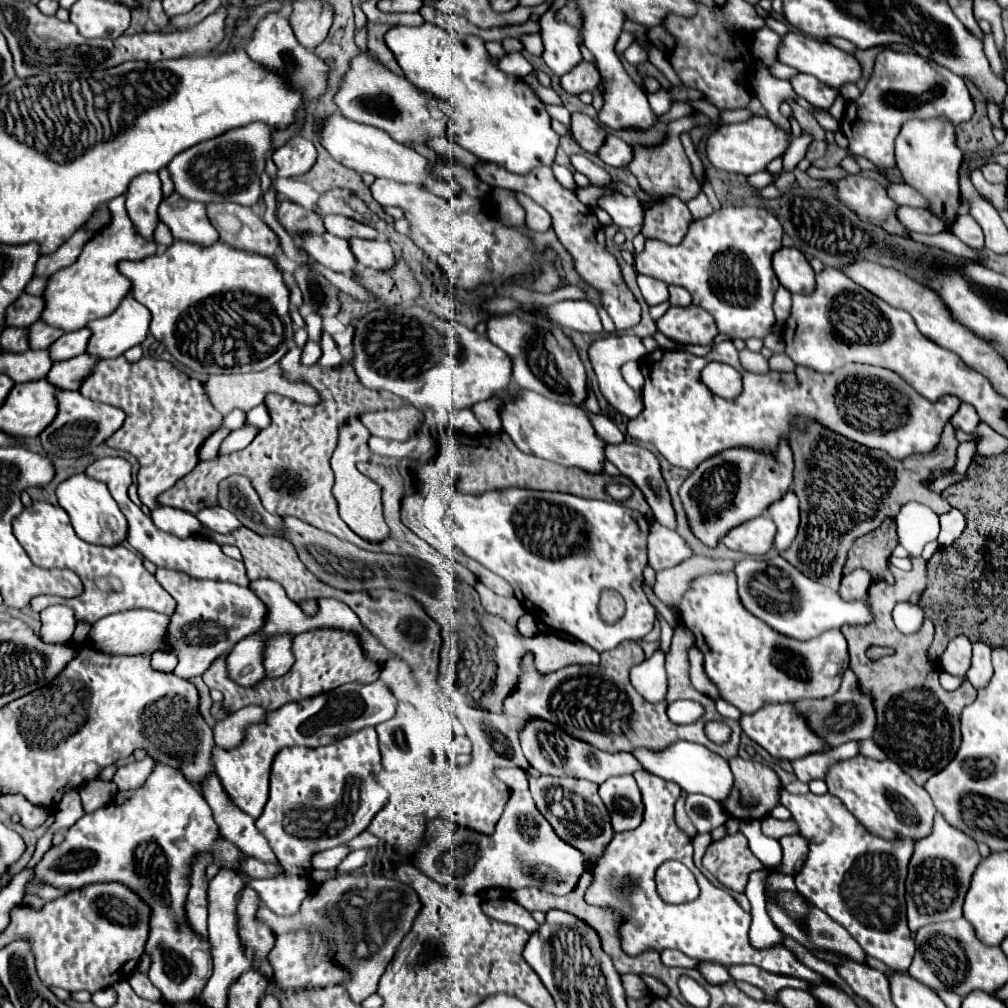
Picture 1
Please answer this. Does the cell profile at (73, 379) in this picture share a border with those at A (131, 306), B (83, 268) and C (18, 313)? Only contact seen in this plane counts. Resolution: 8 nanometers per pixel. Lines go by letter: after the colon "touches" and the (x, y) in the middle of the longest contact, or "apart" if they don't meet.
A: touches (93, 354)
B: apart
C: apart

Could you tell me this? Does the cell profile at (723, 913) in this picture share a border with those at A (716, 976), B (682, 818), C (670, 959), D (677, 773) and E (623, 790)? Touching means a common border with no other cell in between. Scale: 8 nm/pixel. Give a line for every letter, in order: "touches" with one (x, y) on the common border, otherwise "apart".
A: touches (715, 963)
B: touches (675, 820)
C: touches (682, 952)
D: touches (663, 778)
E: touches (643, 805)

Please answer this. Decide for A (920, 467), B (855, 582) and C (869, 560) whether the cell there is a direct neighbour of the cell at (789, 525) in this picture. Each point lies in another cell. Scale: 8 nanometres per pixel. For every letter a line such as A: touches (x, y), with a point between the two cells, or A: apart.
A: touches (798, 515)
B: apart
C: apart

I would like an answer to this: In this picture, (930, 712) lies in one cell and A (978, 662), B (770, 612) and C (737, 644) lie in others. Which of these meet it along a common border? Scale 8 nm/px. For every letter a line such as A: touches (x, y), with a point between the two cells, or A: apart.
A: touches (971, 685)
B: touches (867, 624)
C: touches (847, 647)

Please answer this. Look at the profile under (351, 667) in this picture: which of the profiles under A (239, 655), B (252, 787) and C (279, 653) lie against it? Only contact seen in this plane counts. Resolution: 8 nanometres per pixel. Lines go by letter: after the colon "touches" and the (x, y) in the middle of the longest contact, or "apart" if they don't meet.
A: touches (235, 681)
B: touches (324, 693)
C: touches (291, 666)

